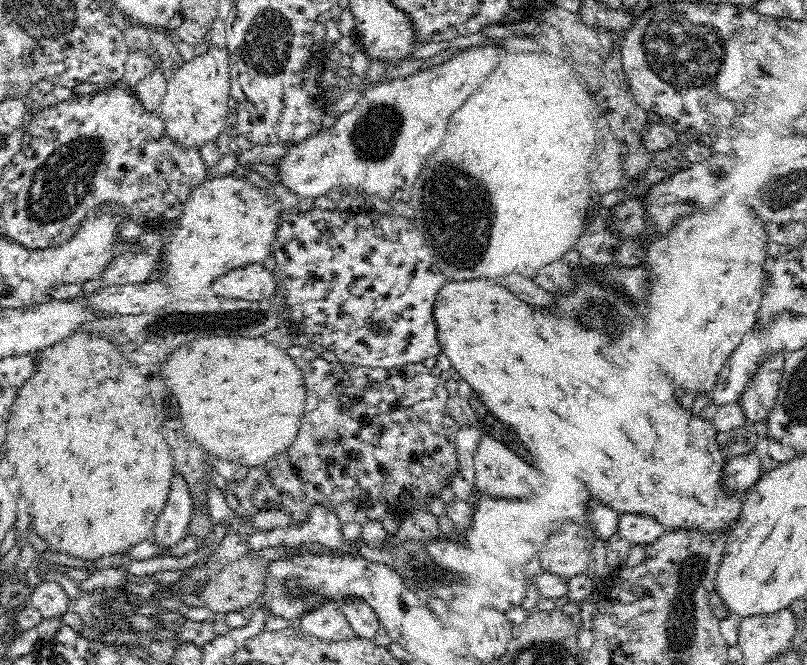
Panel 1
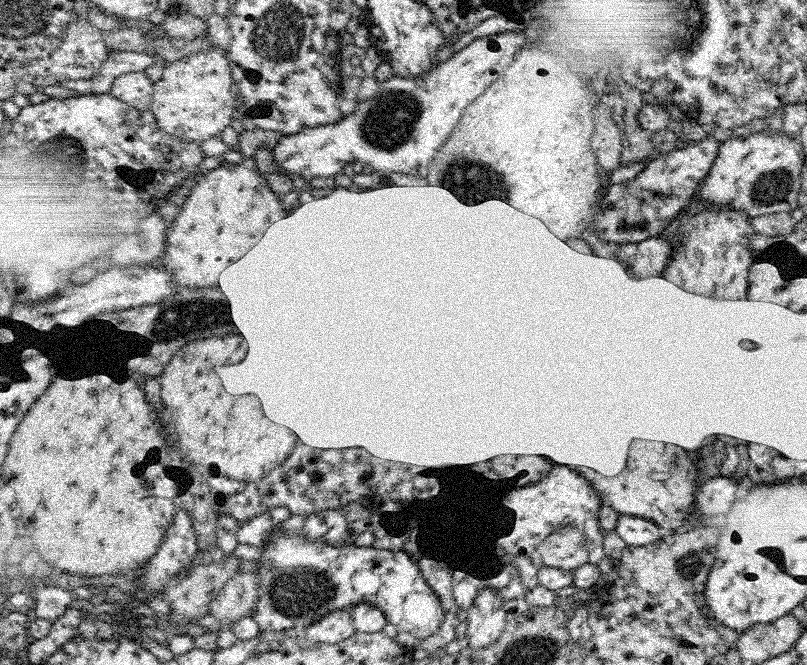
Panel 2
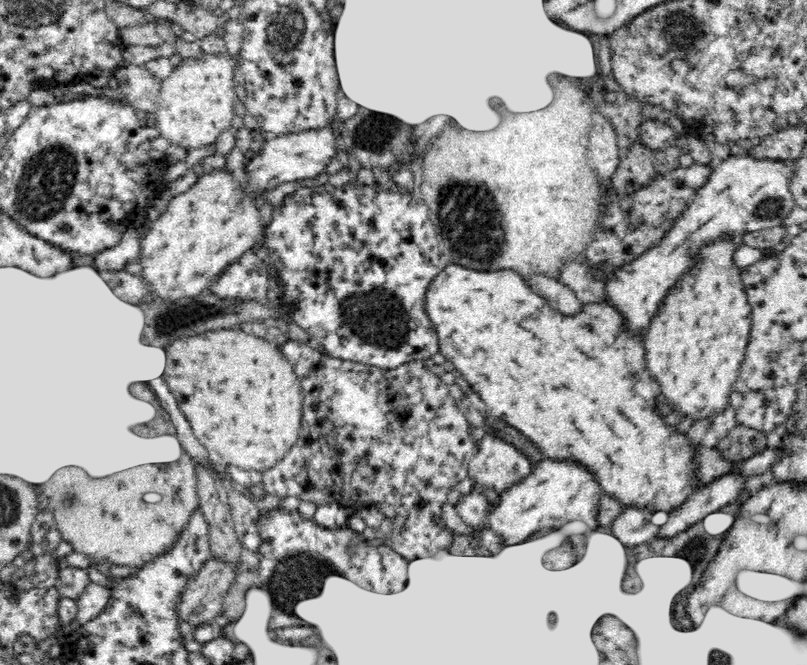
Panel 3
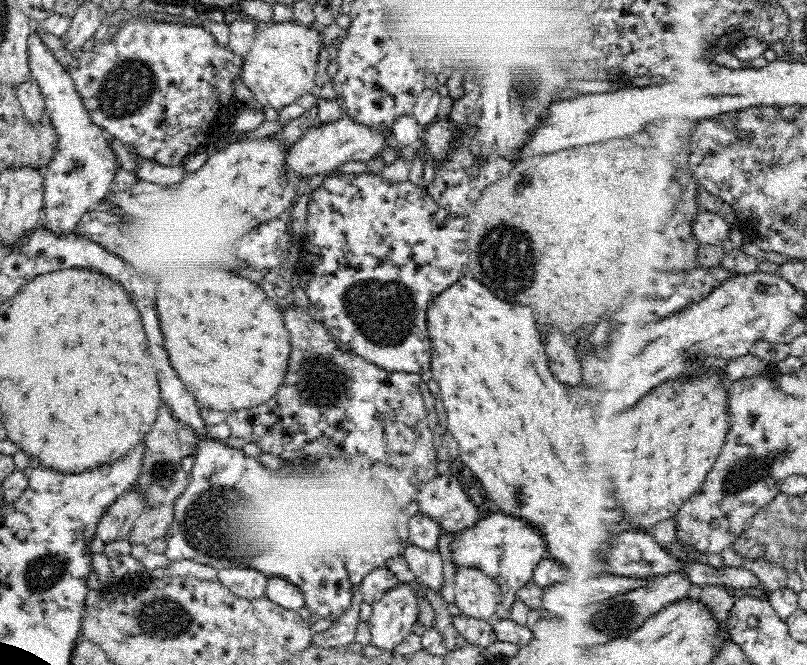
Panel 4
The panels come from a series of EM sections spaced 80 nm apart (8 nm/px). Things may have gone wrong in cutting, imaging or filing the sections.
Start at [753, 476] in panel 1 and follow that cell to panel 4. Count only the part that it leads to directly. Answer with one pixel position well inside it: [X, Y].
[601, 588]

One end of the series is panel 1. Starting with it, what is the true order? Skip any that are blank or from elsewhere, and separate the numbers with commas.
1, 2, 3, 4

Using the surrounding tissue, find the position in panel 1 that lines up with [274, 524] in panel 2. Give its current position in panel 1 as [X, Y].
[273, 511]

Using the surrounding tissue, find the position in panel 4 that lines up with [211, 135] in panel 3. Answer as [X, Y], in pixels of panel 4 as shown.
[288, 93]

